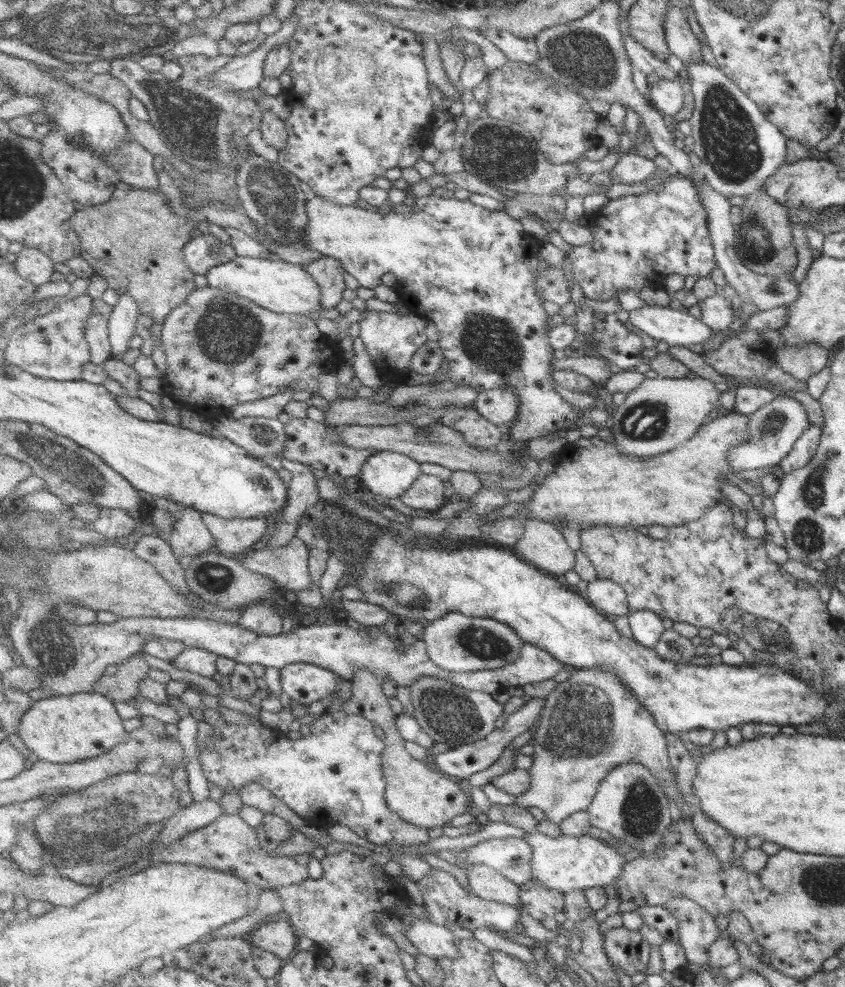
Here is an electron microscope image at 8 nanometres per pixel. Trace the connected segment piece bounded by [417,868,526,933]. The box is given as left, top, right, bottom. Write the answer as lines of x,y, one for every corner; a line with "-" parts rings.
438,868
434,870
434,874
430,874
428,878
422,879
417,883
425,899
423,906
429,912
430,918
435,923
447,927
459,924
473,931
476,928
490,929
490,926
494,926
502,931
513,933
516,924
522,922
523,914
526,912
524,906
524,911
522,911
511,904
486,900
478,896
470,886
467,888
462,886
450,872
444,872
444,870
439,870

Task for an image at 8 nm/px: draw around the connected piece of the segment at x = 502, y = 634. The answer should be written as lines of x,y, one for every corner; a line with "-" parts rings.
450,613
434,621
425,628
421,637
434,664
458,673
502,669
520,659
522,647
526,644
516,630
512,630
512,626
506,626
500,620
470,617
462,613

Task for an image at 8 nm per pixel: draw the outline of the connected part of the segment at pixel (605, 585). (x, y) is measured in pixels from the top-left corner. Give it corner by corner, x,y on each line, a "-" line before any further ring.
596,580
589,583
586,593
593,606
598,606
609,617
626,617
631,614
628,592
624,586
612,580

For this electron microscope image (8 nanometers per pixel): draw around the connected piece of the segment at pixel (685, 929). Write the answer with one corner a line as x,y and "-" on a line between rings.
677,896
665,904
681,922
681,940
688,960
698,966
709,964
709,948
717,938
729,938
726,930
721,932
716,925
715,916
704,910
697,902
687,896

